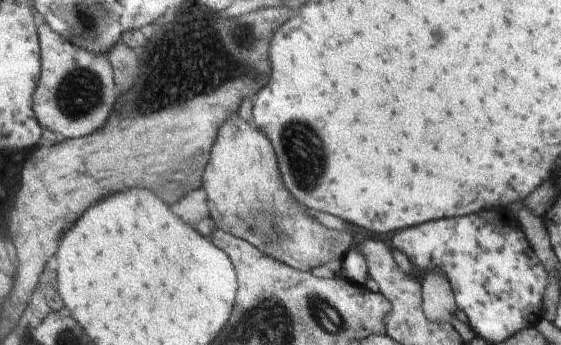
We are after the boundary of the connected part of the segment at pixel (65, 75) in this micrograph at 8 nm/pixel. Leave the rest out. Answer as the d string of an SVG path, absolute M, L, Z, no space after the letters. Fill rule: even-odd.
M42 16L42 22L38 22L39 38L42 42L42 71L41 82L34 94L34 113L37 115L38 122L43 129L49 129L52 132L58 132L58 138L62 139L60 134L66 138L83 138L100 130L110 114L112 108L118 102L116 96L117 83L114 77L114 68L106 54L96 54L90 50L84 50L70 43L62 34L52 30L52 26L45 22Z

